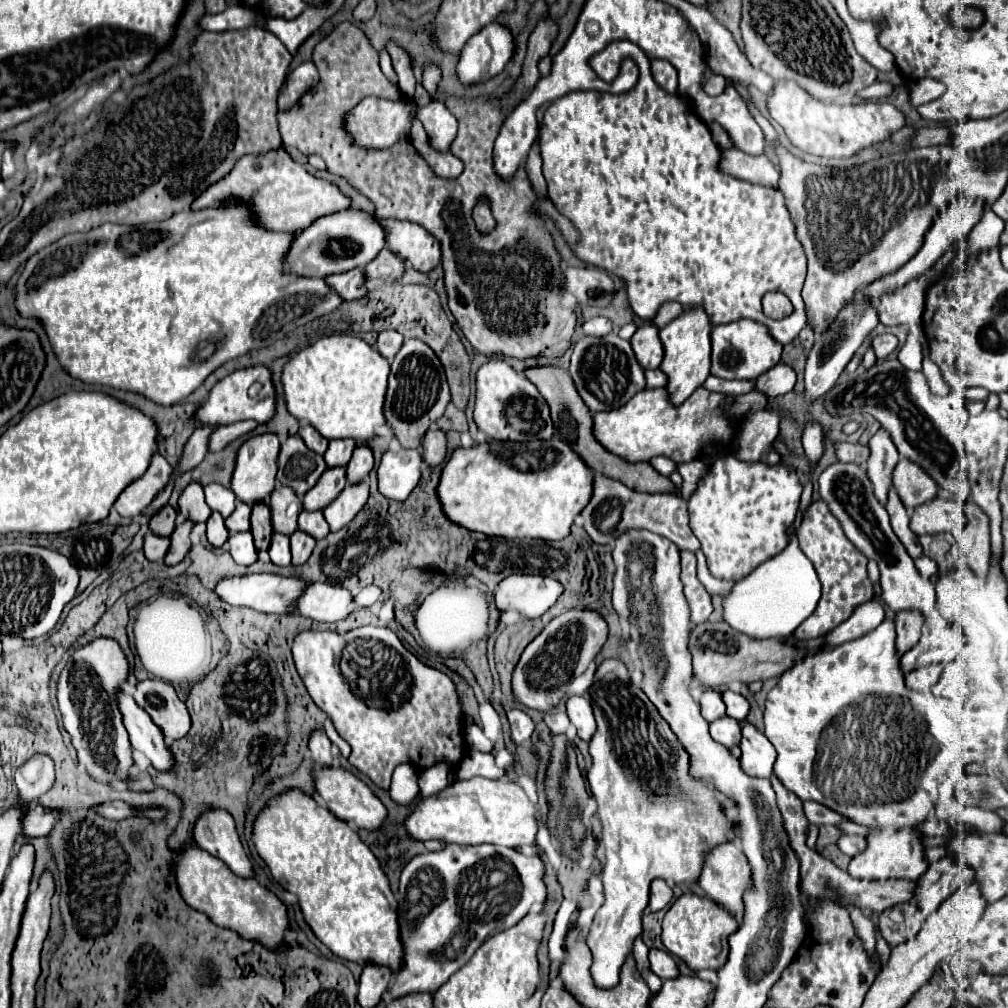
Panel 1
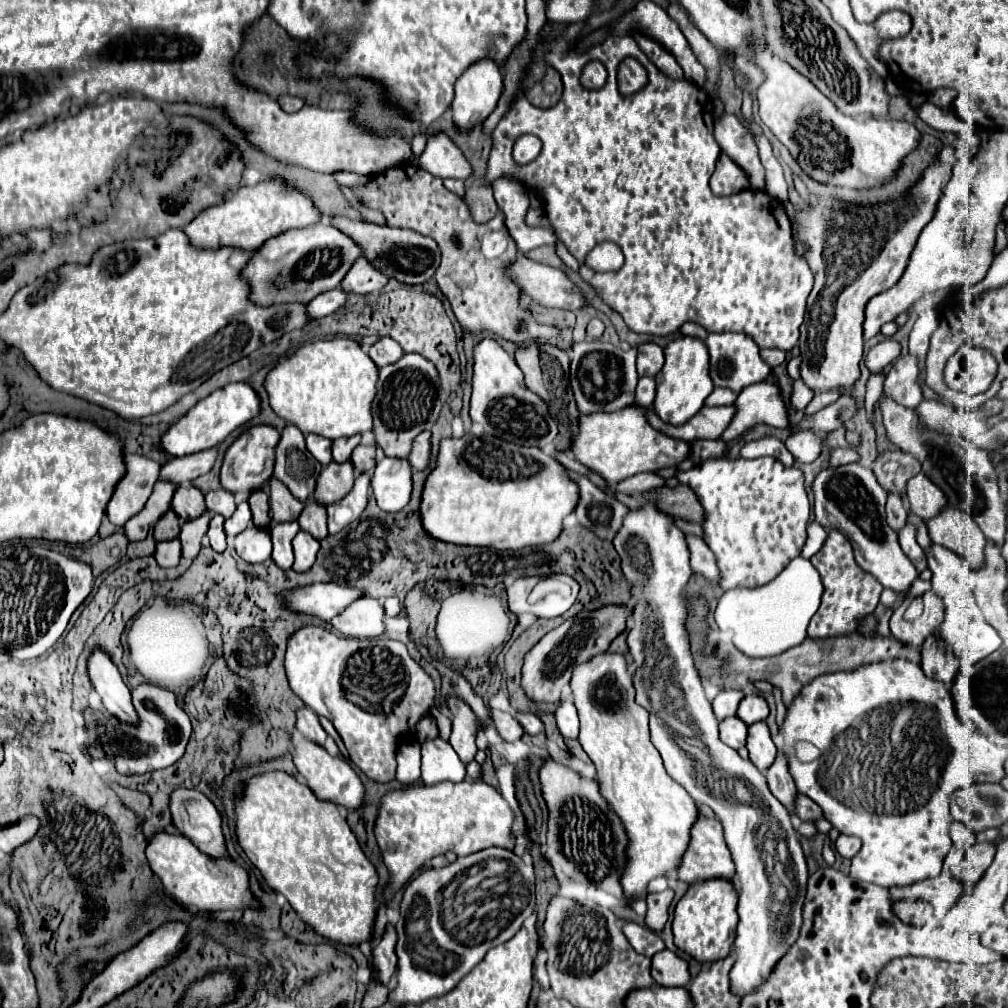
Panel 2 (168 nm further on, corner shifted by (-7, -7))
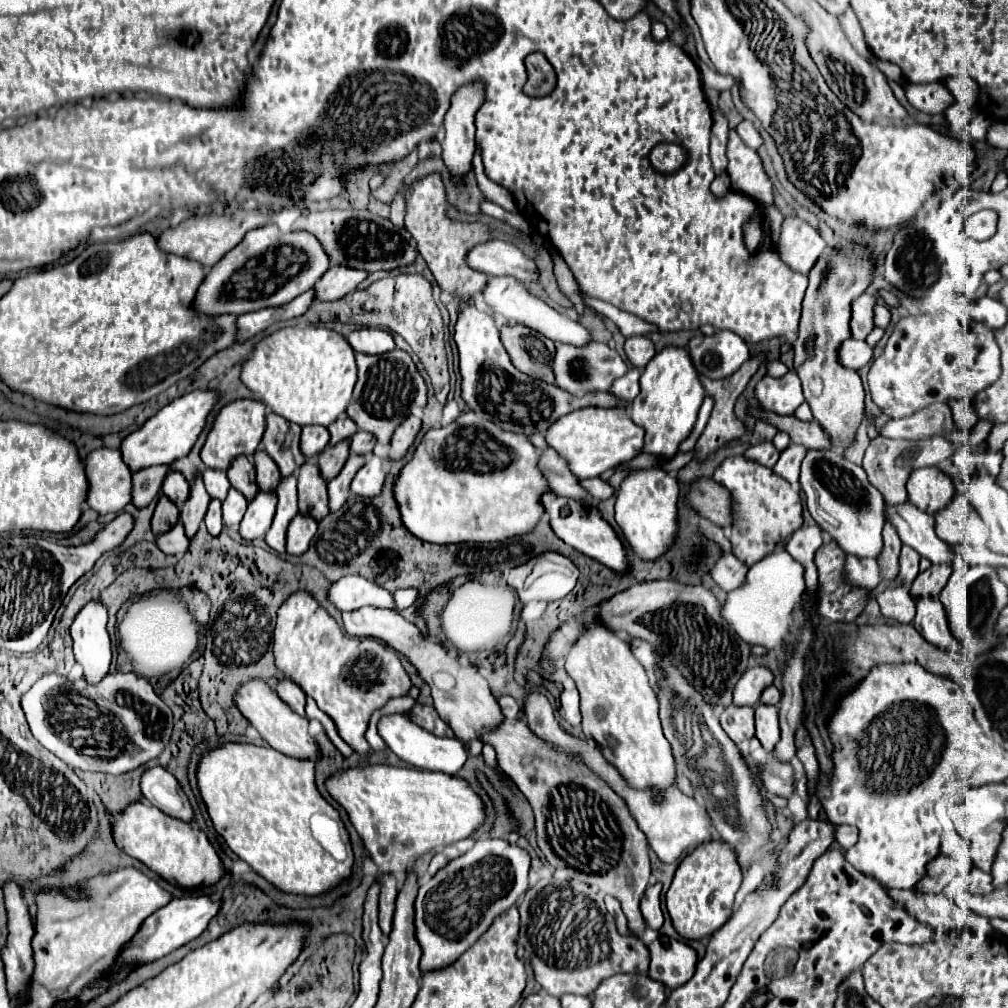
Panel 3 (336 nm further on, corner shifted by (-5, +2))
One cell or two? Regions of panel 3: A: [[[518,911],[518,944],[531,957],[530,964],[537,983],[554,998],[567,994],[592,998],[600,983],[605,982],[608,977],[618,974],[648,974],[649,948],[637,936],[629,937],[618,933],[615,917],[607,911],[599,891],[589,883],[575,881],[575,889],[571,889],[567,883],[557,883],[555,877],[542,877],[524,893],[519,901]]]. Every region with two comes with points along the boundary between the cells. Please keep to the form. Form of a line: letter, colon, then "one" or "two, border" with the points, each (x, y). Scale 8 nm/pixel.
A: one

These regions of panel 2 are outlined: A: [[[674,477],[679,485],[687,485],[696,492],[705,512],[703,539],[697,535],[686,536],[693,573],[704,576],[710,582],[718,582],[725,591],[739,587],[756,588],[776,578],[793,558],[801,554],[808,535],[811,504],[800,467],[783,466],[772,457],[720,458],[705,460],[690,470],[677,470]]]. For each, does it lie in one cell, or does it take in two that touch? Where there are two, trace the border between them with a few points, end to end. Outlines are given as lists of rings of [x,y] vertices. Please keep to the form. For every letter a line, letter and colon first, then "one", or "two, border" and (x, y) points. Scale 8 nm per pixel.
A: two, border (703, 538), (703, 541), (715, 555), (719, 571), (718, 582)

